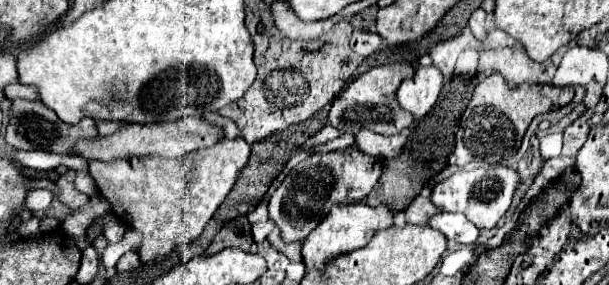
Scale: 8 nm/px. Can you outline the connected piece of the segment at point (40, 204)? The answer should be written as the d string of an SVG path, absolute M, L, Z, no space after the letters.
M31 189L25 198L25 207L32 212L43 211L51 205L53 195L49 189Z

